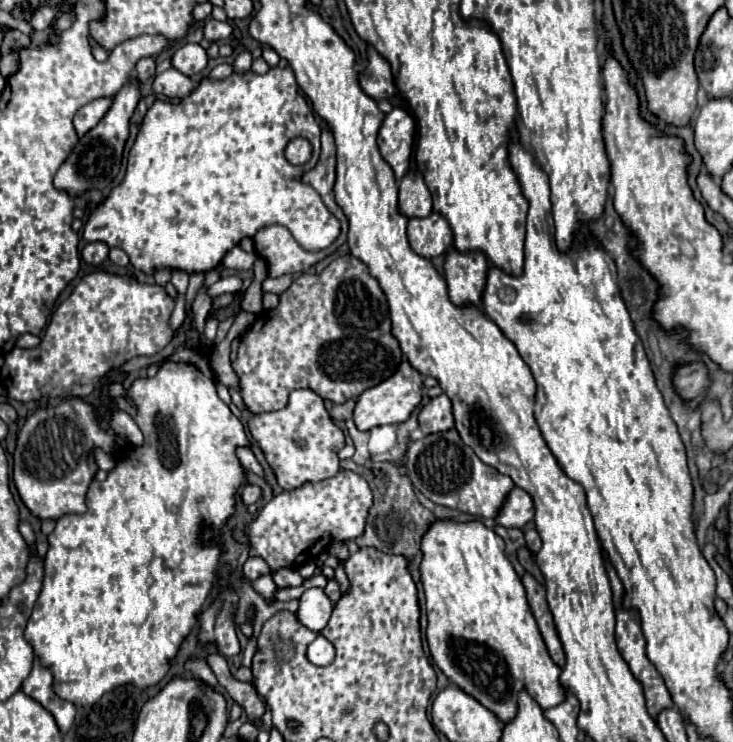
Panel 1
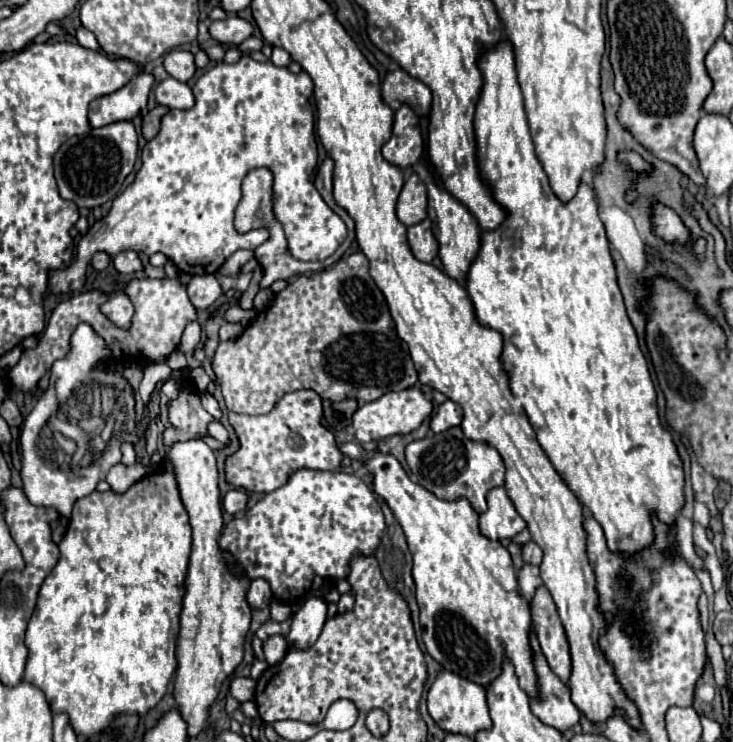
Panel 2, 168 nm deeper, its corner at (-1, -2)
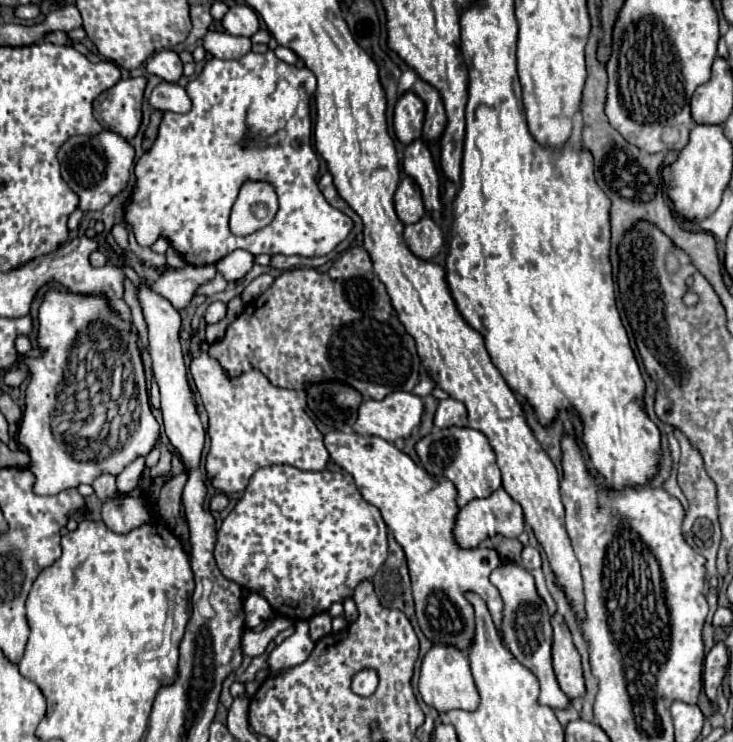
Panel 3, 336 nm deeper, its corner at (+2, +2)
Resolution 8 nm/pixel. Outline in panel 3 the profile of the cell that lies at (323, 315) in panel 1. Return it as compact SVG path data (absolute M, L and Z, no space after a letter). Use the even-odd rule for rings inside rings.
M364 248L346 250L326 272L318 272L316 268L282 272L258 300L246 304L244 312L228 326L226 336L210 344L208 354L216 358L230 376L256 368L266 374L274 386L294 390L306 388L312 382L342 380L354 386L364 398L374 400L380 400L394 390L412 392L420 380L420 358L414 338L398 320L390 296L374 274L372 260Z

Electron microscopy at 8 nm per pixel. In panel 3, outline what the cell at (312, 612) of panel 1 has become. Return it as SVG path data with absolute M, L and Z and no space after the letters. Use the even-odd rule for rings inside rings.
M298 622L296 632L286 638L280 646L276 646L268 656L268 670L270 674L282 674L284 670L290 670L292 666L304 662L308 654L312 652L312 638L308 634L308 622Z

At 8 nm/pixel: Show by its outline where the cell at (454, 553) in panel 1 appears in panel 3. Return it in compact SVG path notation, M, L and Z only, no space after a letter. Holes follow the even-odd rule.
M332 430L324 436L324 446L330 460L354 476L362 498L380 510L382 520L402 546L412 578L416 618L426 638L434 644L456 646L464 652L470 648L474 636L474 610L464 598L466 590L476 592L488 604L494 624L500 628L502 602L488 578L494 568L502 566L502 560L494 548L464 550L454 542L452 528L458 514L454 484L448 482L448 478L430 476L408 454L378 436Z

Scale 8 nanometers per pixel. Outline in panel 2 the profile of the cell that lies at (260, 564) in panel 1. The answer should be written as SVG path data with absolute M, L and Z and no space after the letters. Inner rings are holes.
M255 578L251 580L251 588L249 588L249 594L247 594L247 602L251 608L265 608L269 606L273 594L271 594L271 588L269 588L269 582L265 578Z

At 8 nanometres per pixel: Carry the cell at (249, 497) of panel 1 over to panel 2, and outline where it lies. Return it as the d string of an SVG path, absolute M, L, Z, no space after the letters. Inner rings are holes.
M237 488L229 490L229 492L225 494L225 498L223 498L223 506L225 506L225 510L227 510L229 514L239 514L239 512L243 512L243 510L247 508L247 502L249 502L249 496L247 496L243 490L237 490Z

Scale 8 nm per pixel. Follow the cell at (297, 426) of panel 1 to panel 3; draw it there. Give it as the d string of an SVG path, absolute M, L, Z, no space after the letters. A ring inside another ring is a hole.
M200 352L192 358L190 374L194 378L196 390L202 398L202 404L208 412L208 436L210 450L206 456L206 476L210 484L222 494L242 492L250 480L250 476L264 466L272 464L288 464L298 470L324 470L328 464L328 452L324 448L324 436L318 432L314 422L306 414L306 392L304 390L284 390L272 386L260 370L248 370L236 378L224 374L224 368L216 358Z

